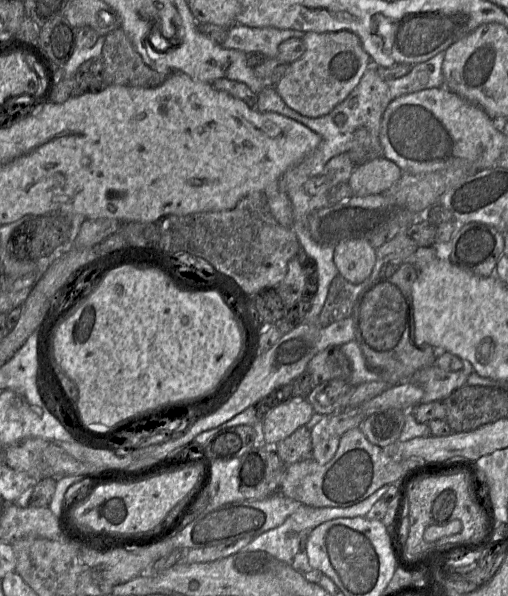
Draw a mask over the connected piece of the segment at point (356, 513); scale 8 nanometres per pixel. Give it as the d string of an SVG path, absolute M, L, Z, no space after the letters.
M382 486L365 500L349 507L313 507L302 504L281 525L255 537L242 550L266 552L282 562L291 564L294 556L300 550L305 550L306 539L315 527L336 518L365 517L371 507L382 499L389 486Z

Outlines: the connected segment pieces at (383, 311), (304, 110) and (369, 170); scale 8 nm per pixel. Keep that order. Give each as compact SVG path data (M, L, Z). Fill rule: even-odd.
M401 263L390 277L384 275L375 281L367 279L368 285L358 295L350 316L353 320L355 341L363 353L367 367L391 386L407 381L422 368L436 364L438 356L438 350L428 344L418 343L414 336L411 288L418 273L419 270L415 266Z
M347 30L306 32L302 37L305 53L292 64L275 88L285 104L309 118L330 113L358 85L371 64L360 38Z
M383 156L356 166L348 183L355 196L385 194L402 175L399 166Z

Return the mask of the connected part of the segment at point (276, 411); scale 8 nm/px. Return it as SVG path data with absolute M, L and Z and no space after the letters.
M292 397L271 409L263 419L267 447L273 447L298 428L306 426L313 415L312 405L307 399L301 397Z

